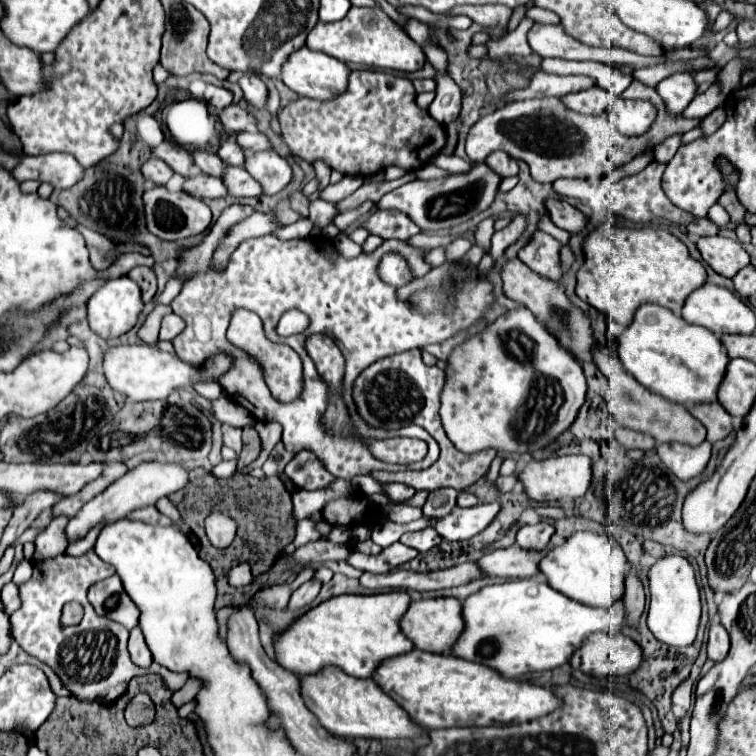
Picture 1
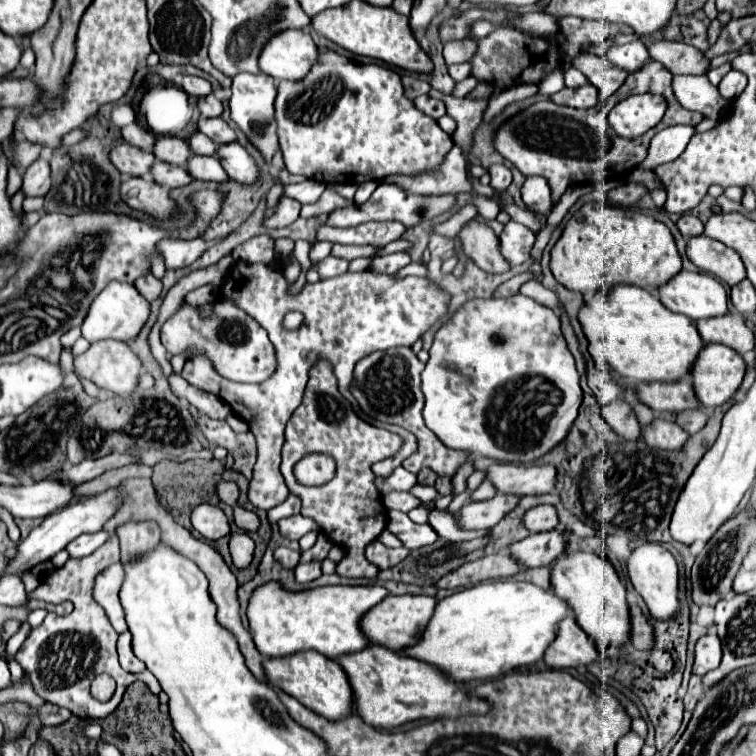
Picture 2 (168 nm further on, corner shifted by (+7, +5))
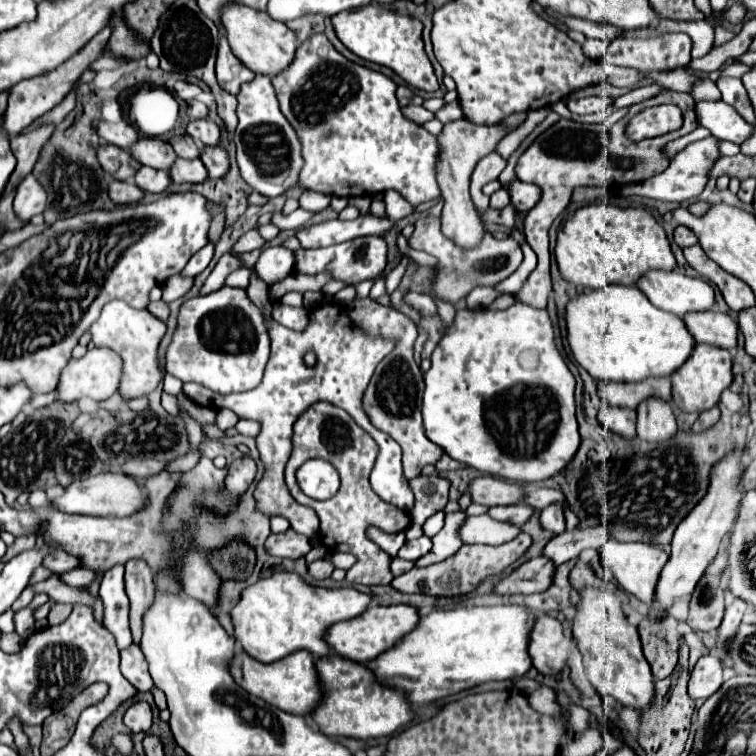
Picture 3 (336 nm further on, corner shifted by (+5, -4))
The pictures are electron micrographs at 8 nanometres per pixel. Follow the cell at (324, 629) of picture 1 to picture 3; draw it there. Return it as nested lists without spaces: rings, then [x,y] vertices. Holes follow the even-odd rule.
[[[281,571],[245,587],[229,615],[235,639],[243,651],[261,663],[273,663],[299,649],[307,649],[317,657],[329,655],[329,647],[323,639],[325,629],[337,621],[357,617],[369,603],[371,595],[359,593],[353,587],[315,587],[305,583],[297,573]]]

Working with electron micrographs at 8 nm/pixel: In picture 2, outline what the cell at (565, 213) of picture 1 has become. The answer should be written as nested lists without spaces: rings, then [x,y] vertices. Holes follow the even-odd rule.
[[[541,176],[527,178],[523,188],[521,188],[521,196],[523,196],[523,202],[529,210],[533,210],[541,216],[551,214],[553,198],[551,198],[551,188],[549,188],[545,178],[541,178]]]

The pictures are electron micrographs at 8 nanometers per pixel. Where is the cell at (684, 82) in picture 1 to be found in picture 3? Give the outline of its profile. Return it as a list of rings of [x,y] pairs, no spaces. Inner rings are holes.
[[[723,101],[697,103],[697,119],[699,125],[707,127],[717,139],[733,141],[737,145],[753,135],[753,125],[749,125],[731,105]]]

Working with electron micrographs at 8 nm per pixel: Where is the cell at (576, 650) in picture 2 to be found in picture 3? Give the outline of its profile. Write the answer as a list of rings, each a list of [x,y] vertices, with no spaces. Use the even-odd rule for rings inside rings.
[[[539,615],[539,617],[535,617],[535,625],[531,627],[531,645],[529,645],[529,649],[531,649],[533,667],[539,673],[551,675],[551,673],[561,671],[567,665],[567,659],[571,655],[571,637],[565,633],[563,625],[555,617]]]

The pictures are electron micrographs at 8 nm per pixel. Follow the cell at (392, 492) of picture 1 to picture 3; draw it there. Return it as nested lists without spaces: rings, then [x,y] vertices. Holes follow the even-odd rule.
[[[461,511],[445,515],[445,527],[441,529],[441,533],[437,533],[433,537],[431,551],[427,555],[423,555],[421,559],[417,559],[415,565],[417,567],[429,567],[433,563],[445,561],[447,557],[455,555],[459,551],[459,547],[463,545],[463,541],[459,541],[459,529],[461,529],[465,519],[467,519],[467,515]]]

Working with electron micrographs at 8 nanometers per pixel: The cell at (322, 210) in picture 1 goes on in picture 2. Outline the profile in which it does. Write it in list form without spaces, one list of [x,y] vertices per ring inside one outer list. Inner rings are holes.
[[[281,196],[275,214],[267,218],[267,228],[289,226],[289,224],[299,216],[299,210],[301,210],[301,204],[299,204],[297,200],[291,200],[291,198],[287,198],[287,196]]]

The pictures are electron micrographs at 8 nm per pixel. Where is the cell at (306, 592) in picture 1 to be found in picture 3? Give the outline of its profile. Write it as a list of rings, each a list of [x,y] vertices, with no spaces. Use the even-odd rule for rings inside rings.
[[[319,559],[319,561],[313,561],[309,565],[309,573],[313,575],[313,579],[327,579],[327,577],[331,577],[333,569],[335,569],[335,565],[331,561],[327,561],[327,559]]]

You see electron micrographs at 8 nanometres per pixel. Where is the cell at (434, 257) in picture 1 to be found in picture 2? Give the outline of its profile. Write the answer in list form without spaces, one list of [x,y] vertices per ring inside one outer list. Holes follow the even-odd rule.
[[[395,252],[395,254],[387,254],[387,256],[379,256],[379,258],[373,258],[371,262],[371,268],[375,268],[377,272],[387,272],[387,274],[393,274],[401,268],[405,268],[407,264],[411,264],[411,256],[407,252]]]

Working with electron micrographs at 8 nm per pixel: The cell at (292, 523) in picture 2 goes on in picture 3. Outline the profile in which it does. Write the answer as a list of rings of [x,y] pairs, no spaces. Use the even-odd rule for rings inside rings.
[[[289,529],[285,533],[269,535],[267,541],[265,541],[265,551],[273,557],[299,559],[299,557],[305,557],[311,551],[311,541],[309,541],[309,537]]]

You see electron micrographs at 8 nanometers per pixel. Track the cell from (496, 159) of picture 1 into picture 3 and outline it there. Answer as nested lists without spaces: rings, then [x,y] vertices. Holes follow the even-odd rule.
[[[499,189],[497,193],[491,195],[491,203],[489,203],[491,209],[503,209],[507,205],[509,205],[509,195],[507,195],[505,189]]]

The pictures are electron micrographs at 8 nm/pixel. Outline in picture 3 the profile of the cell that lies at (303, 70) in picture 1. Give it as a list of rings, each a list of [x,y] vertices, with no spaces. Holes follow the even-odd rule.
[[[227,3],[219,11],[219,21],[221,21],[223,29],[227,31],[227,41],[233,49],[235,57],[239,57],[243,61],[243,65],[247,65],[253,73],[263,73],[263,75],[273,77],[273,75],[281,73],[293,61],[297,45],[299,45],[295,39],[295,33],[285,23],[273,21],[271,17],[267,17],[267,13],[255,11],[247,5]]]

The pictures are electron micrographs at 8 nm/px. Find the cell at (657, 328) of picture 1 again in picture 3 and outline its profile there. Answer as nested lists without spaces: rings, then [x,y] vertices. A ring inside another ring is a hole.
[[[605,285],[603,289],[595,289],[591,293],[577,293],[565,305],[565,321],[567,341],[575,361],[596,380],[643,381],[647,377],[669,377],[687,361],[695,347],[695,341],[689,335],[683,319],[657,309],[635,287]]]

